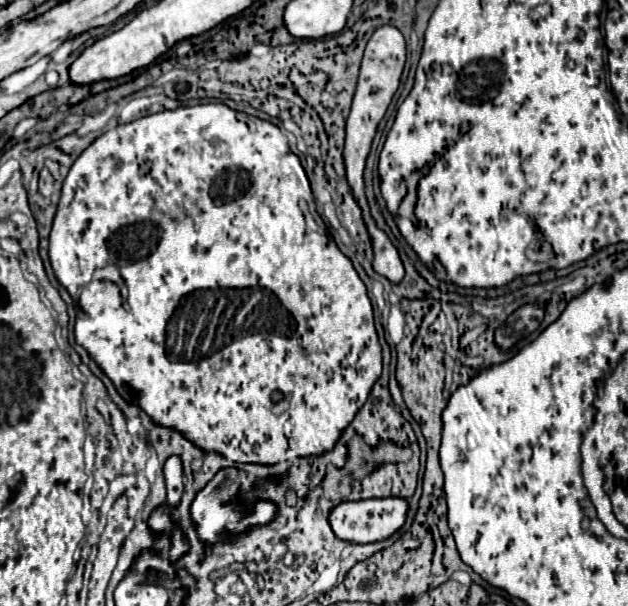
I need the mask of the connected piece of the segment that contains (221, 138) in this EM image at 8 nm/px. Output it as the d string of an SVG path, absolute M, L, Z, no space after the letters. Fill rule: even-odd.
M207 103L207 105L195 105L195 107L177 107L175 111L161 111L149 117L141 117L135 119L131 123L125 125L117 125L115 129L103 133L99 139L95 139L73 163L73 167L69 169L69 175L63 183L63 191L61 191L61 199L59 199L59 207L53 219L53 229L49 234L49 260L55 277L59 279L59 283L69 291L69 295L73 297L75 305L77 305L77 315L75 315L75 341L79 345L83 345L87 349L87 353L91 355L91 359L101 367L101 371L113 381L115 389L119 391L119 395L123 399L127 399L127 395L131 397L131 401L135 401L149 417L153 423L161 425L161 427L169 427L179 431L185 439L189 439L195 447L199 447L205 453L219 453L221 457L235 461L235 463L259 463L259 465L275 465L281 463L285 459L297 459L297 457L311 457L311 455L323 455L327 451L331 451L335 447L335 443L339 441L341 433L349 427L349 423L353 421L353 417L357 415L357 411L363 407L363 403L367 401L371 387L377 383L377 379L381 377L381 345L377 341L377 331L375 331L375 323L373 323L373 309L371 309L371 301L367 297L367 289L363 285L363 281L359 279L357 271L353 269L351 261L337 249L335 241L331 239L323 219L319 217L319 213L315 211L315 201L311 195L311 187L307 181L307 175L301 167L301 161L295 153L291 153L289 145L287 145L287 137L281 133L281 129L269 121L245 115L245 113L237 113L233 109L229 109L223 103ZM107 265L115 265L121 279L125 279L127 285L127 299L123 301L121 291L117 291L117 287L113 287L113 283L105 283L95 279L95 269L107 267ZM183 319L183 335L179 335L181 331L177 331L175 327L169 327L171 321L181 321Z

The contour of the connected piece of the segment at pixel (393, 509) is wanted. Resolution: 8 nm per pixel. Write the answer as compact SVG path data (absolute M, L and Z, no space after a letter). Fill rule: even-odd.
M367 499L367 501L343 501L329 513L329 525L333 533L351 543L373 543L391 537L403 523L407 515L407 499Z

